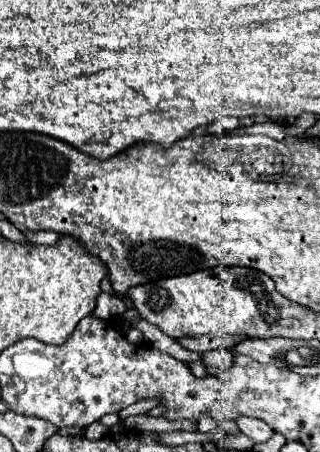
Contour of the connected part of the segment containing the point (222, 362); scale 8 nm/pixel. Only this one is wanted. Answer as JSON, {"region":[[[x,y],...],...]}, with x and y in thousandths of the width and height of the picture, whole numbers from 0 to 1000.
{"region":[[[681,772],[638,779],[628,783],[641,805],[691,814],[691,819],[713,819],[728,808],[725,783],[709,777],[688,777]]]}

